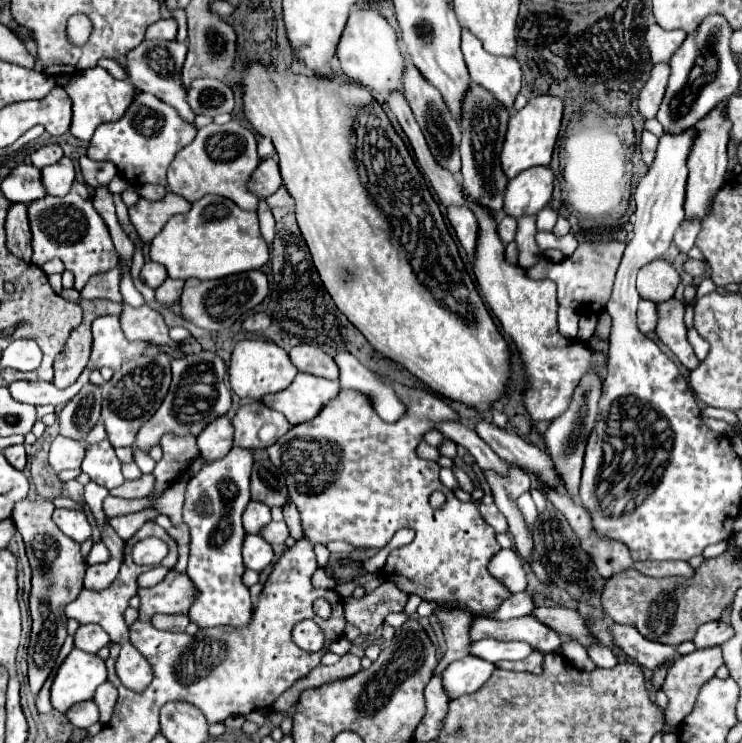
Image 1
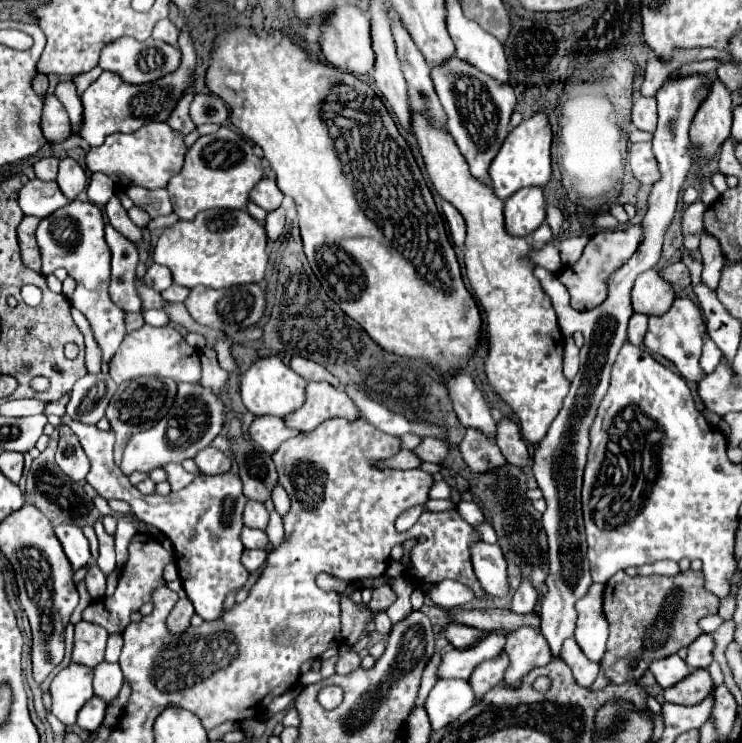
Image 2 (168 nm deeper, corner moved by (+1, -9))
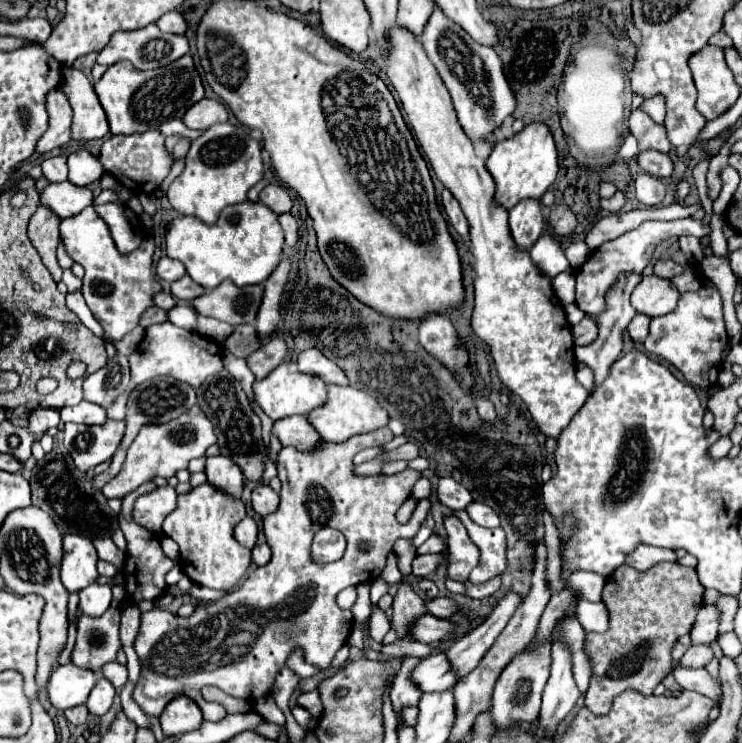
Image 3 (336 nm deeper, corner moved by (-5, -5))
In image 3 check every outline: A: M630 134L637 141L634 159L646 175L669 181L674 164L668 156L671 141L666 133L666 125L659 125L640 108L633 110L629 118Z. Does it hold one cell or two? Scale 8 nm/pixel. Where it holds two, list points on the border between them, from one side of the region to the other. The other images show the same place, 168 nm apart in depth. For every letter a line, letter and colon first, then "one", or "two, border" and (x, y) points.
A: two, border (667, 154), (655, 149), (646, 149), (635, 158)

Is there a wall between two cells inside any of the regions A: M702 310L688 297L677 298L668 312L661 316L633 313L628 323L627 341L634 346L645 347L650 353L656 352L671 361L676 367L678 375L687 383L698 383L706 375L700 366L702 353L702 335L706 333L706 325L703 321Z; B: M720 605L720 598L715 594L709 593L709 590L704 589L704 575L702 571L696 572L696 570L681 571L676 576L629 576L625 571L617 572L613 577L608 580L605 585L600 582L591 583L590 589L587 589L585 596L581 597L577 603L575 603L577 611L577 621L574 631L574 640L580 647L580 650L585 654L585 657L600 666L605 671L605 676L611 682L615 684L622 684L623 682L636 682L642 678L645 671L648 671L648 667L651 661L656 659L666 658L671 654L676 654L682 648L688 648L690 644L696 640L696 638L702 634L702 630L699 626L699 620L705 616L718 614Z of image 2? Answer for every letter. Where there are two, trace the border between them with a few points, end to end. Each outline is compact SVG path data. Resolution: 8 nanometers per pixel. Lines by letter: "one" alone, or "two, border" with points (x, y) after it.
A: two, border (648, 317), (647, 331), (643, 345)
B: two, border (604, 585), (601, 607), (602, 614), (607, 623), (608, 634), (600, 663)

